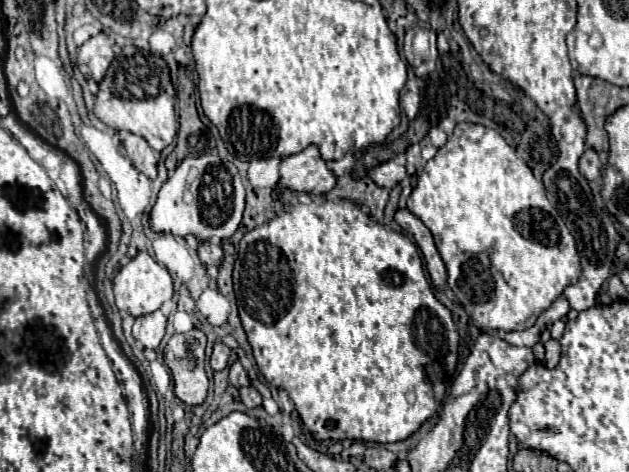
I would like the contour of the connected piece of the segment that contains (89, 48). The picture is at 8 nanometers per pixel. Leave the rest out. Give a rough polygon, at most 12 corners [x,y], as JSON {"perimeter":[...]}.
{"perimeter":[[104,32],[78,50],[80,72],[100,82],[114,60],[114,40]]}

